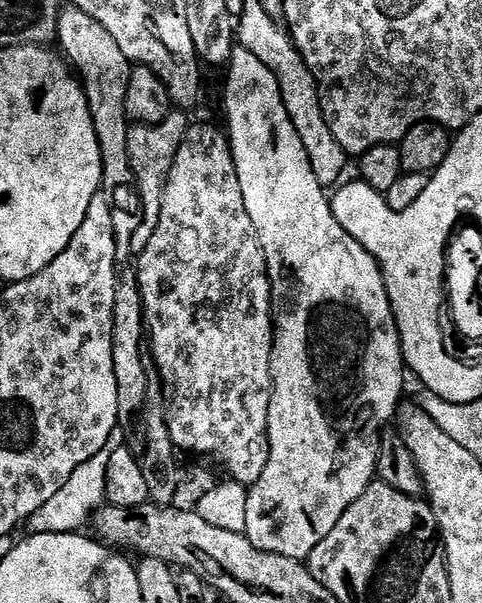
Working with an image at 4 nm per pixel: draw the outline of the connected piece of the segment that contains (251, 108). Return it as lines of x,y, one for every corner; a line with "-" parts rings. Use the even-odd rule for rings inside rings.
237,47
232,50
232,58
229,59
227,63
226,72
228,72
228,78
224,81
224,109
228,112
226,132
228,140
232,143
234,167
238,171
238,183
242,183
242,199
246,199
246,211
250,215
250,223
254,223
254,231
258,231
260,246
266,255
268,278
272,284
272,324
274,326
274,336
272,339
272,402
270,403
270,415
268,416
270,459
266,463
266,471
262,471
262,479
258,479
258,483
254,483
248,489
248,498
246,499
246,531
244,535
248,537
254,547
264,552
288,556
290,559
303,562
310,555
310,551
314,551
314,547
318,547
318,543
322,539
326,539
326,535
330,535
330,531
334,531
338,519
342,519
342,515
346,515
346,511
356,502
358,495
362,495
362,491
366,491
366,487
372,484
376,477
376,460
378,459
378,451
380,450
380,434
385,432
387,425
384,424
386,424
387,421
389,424
389,422
395,418
396,411
402,404
400,392
404,389
404,373
406,374
404,352
400,346
400,332
396,326
396,316
392,314
392,304
388,298
386,283
380,270
380,264
374,259
374,255
370,255
370,251
366,251
366,247
362,247
362,243
358,243
358,239
350,239
350,235
346,235
346,231
342,231
342,223
338,223
338,219
334,219
329,194
326,192
325,186
320,185
317,177
314,176
314,167
310,167
310,155
306,155
306,147
302,147
302,139
298,139
298,131
294,131
294,123
290,123
290,115
286,111
286,103
282,103
282,91
278,87
278,79
274,75
274,71
270,71
270,67
266,67
266,63
262,63
262,59
258,59
258,55
250,55
250,51
246,51
242,47

